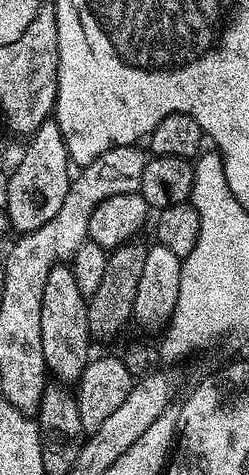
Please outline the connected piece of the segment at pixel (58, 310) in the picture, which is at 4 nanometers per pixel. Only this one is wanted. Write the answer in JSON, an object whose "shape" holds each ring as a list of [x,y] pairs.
{"shape":[[[59,265],[50,270],[48,281],[44,281],[40,329],[47,372],[63,385],[77,384],[92,358],[87,302],[87,296],[80,293],[80,285],[76,285],[73,266]]]}

